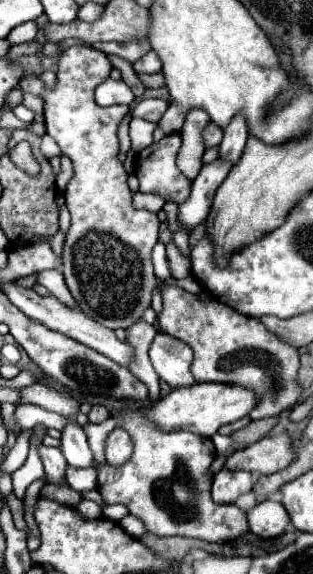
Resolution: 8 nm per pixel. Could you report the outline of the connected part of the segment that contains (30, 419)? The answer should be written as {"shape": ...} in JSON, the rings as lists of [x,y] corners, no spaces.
{"shape":[[[18,404],[16,410],[16,422],[20,428],[30,430],[36,424],[44,426],[44,428],[56,428],[56,430],[64,430],[66,426],[66,418],[48,410],[42,410],[40,406],[32,406],[32,404]]]}

